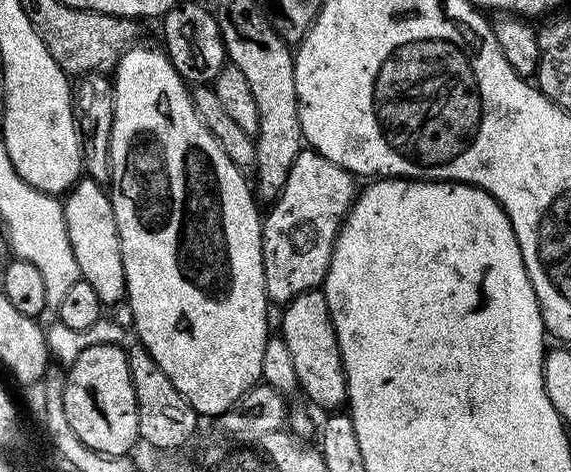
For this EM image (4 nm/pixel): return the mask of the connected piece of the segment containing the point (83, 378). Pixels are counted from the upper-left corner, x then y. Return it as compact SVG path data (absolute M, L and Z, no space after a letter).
M91 345L91 349L83 349L77 360L68 364L64 378L63 408L79 441L101 455L129 455L139 443L139 413L126 348Z

